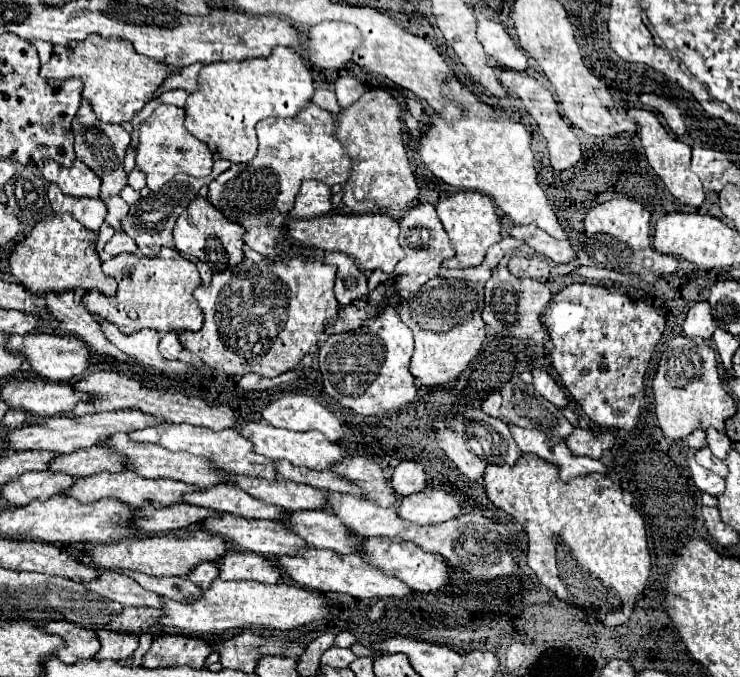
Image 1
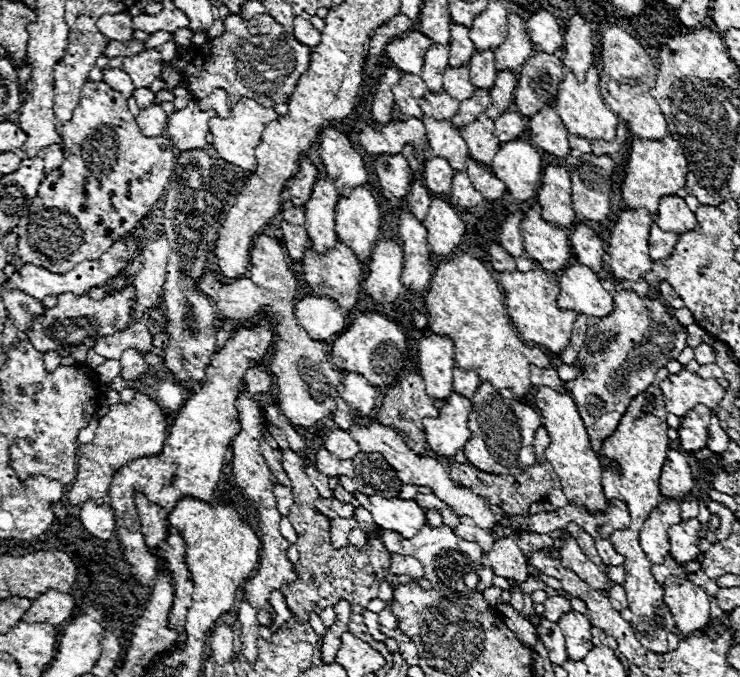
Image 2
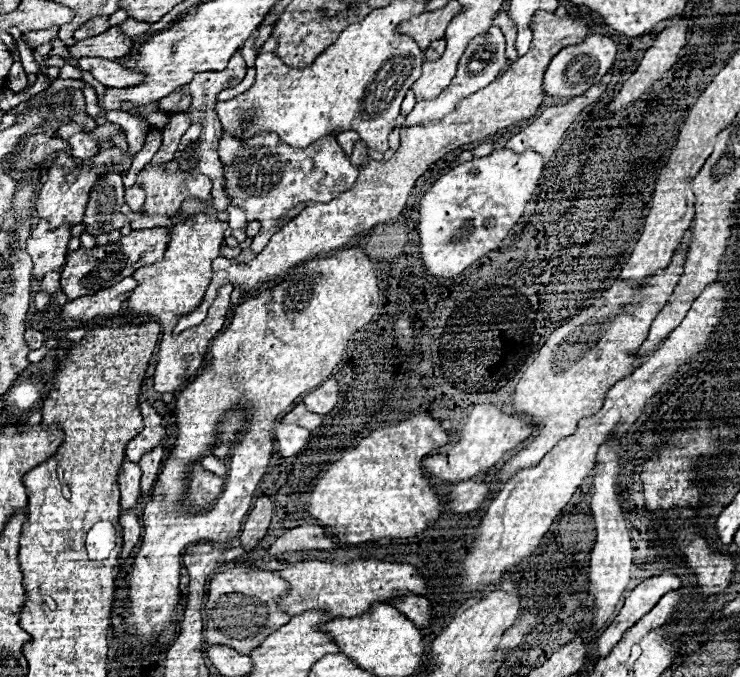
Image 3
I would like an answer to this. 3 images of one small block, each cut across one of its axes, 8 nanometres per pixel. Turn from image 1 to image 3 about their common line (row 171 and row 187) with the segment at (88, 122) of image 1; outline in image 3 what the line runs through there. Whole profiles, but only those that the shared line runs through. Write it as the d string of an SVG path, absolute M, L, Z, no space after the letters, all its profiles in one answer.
M106 172L96 180L96 186L90 192L86 212L82 218L84 230L98 236L108 236L112 230L120 230L130 224L128 216L122 214L124 204L124 184L118 172Z

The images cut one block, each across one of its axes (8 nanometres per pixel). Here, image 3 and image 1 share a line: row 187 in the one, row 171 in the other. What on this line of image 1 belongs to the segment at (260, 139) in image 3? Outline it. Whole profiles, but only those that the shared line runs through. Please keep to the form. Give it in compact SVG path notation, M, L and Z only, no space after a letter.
M308 104L304 114L296 118L280 120L268 118L256 126L258 132L258 156L246 164L232 164L226 172L222 172L210 186L208 186L208 200L212 206L222 212L228 220L246 228L246 244L260 252L264 258L272 258L272 248L278 246L278 240L286 234L286 222L290 222L290 210L294 208L294 200L300 192L304 180L320 180L320 182L346 182L352 172L354 160L344 150L342 142L336 138L336 116L330 110L320 108L318 104Z

